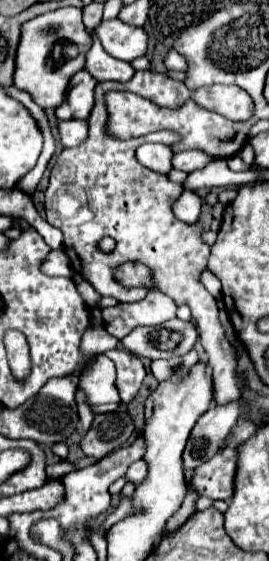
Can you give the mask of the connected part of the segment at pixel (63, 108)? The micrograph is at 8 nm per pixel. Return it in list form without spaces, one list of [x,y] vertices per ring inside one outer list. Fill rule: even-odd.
[[[77,71],[71,77],[71,89],[67,91],[67,99],[55,109],[55,117],[63,119],[87,119],[93,107],[93,89],[97,81],[87,71]]]

